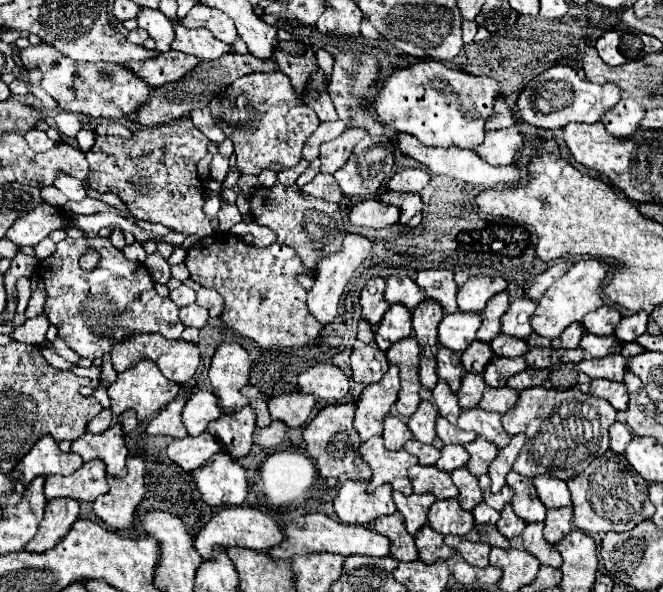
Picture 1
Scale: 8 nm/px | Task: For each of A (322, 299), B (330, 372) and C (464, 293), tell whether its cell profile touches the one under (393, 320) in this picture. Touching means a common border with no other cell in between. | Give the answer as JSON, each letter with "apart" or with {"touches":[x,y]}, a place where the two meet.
{"A":"apart","B":"apart","C":"apart"}

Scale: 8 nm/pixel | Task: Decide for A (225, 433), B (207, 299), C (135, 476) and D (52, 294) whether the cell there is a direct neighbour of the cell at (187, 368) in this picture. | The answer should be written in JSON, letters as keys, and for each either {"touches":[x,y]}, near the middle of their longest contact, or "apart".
{"A":"apart","B":"apart","C":"apart","D":{"touches":[144,333]}}

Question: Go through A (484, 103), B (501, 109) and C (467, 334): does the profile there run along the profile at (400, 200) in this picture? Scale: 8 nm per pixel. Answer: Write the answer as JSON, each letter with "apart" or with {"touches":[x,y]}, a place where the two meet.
{"A":"apart","B":"apart","C":"apart"}

